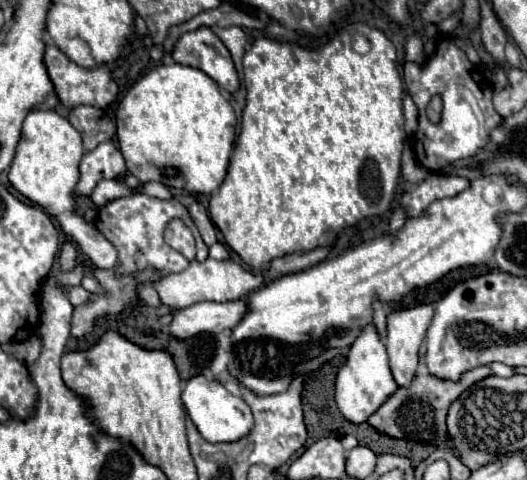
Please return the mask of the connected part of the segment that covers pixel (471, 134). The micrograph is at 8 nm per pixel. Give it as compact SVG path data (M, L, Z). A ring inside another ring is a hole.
M450 37L438 45L434 57L428 59L426 67L418 63L406 63L404 83L418 107L418 131L414 137L414 149L418 161L430 171L440 171L442 167L456 163L458 159L474 157L490 141L490 131L504 121L492 105L490 81L478 71L476 65L468 61L466 53L456 47ZM436 93L444 101L442 121L438 125L430 123L426 117L426 105Z

